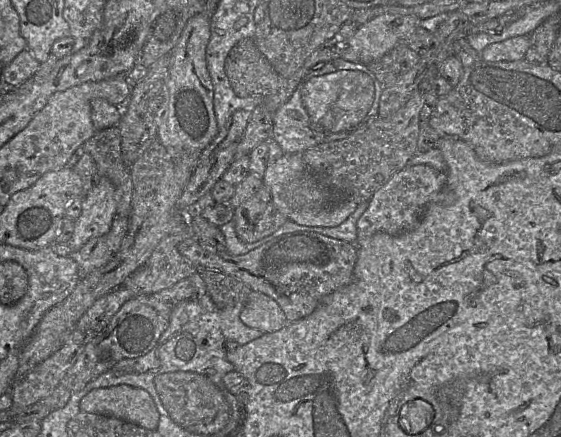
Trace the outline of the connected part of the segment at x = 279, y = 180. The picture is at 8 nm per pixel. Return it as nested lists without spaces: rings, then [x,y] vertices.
[[[284,153],[282,157],[269,164],[262,177],[262,183],[269,191],[276,209],[288,221],[301,226],[335,227],[347,217],[352,204],[355,204],[329,204],[325,198],[324,187],[311,174],[301,153]]]

